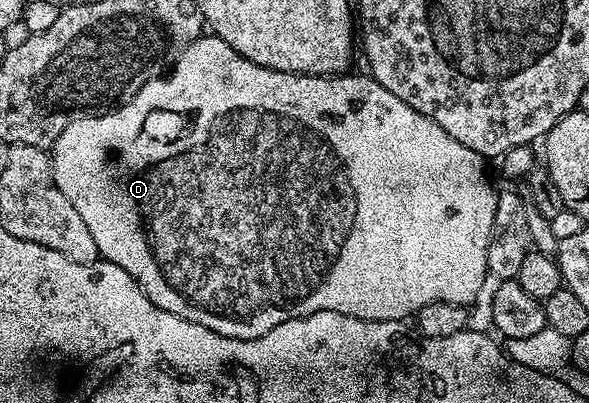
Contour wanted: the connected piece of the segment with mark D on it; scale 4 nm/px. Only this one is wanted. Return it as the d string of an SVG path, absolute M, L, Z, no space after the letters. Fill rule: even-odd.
M214 33L204 34L195 42L186 44L178 55L179 60L176 61L171 75L165 76L164 79L151 79L148 83L140 82L138 84L139 92L128 103L120 102L118 104L120 107L116 111L111 111L108 115L91 113L88 114L91 115L88 119L72 118L63 128L63 132L56 137L53 150L50 152L51 172L55 178L55 184L59 186L61 193L65 193L65 197L69 197L69 205L73 205L73 209L77 209L77 213L81 213L81 221L85 221L89 233L93 233L93 241L97 241L100 256L106 262L125 269L125 273L129 273L129 277L137 280L139 286L143 288L143 292L149 297L149 301L153 301L153 305L165 309L165 313L173 313L177 317L181 317L185 321L205 325L205 329L230 339L256 339L285 321L300 319L318 311L336 311L342 315L352 315L354 319L393 323L403 321L406 315L414 316L421 308L433 301L470 305L475 300L475 289L481 285L484 274L488 272L487 245L493 227L496 197L496 192L491 191L490 185L487 184L487 175L483 172L484 156L453 141L453 137L449 137L449 133L445 133L445 129L441 129L433 120L427 119L409 105L405 105L405 101L401 101L401 97L393 97L393 93L389 93L389 89L382 87L367 73L363 73L363 75L340 73L328 77L326 75L304 75L294 71L274 71L272 67L262 67L249 61Z

